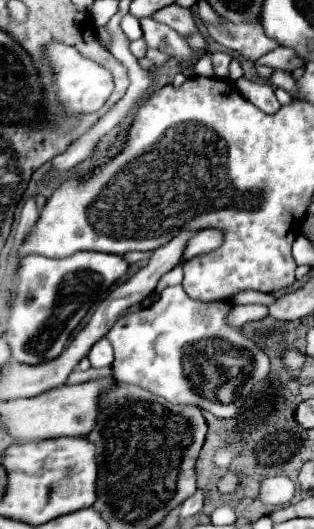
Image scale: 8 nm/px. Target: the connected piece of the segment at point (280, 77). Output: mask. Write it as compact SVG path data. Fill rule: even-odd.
M274 69L273 74L270 78L271 85L276 88L282 88L287 91L293 98L298 95L298 88L295 79L292 77L291 73Z

